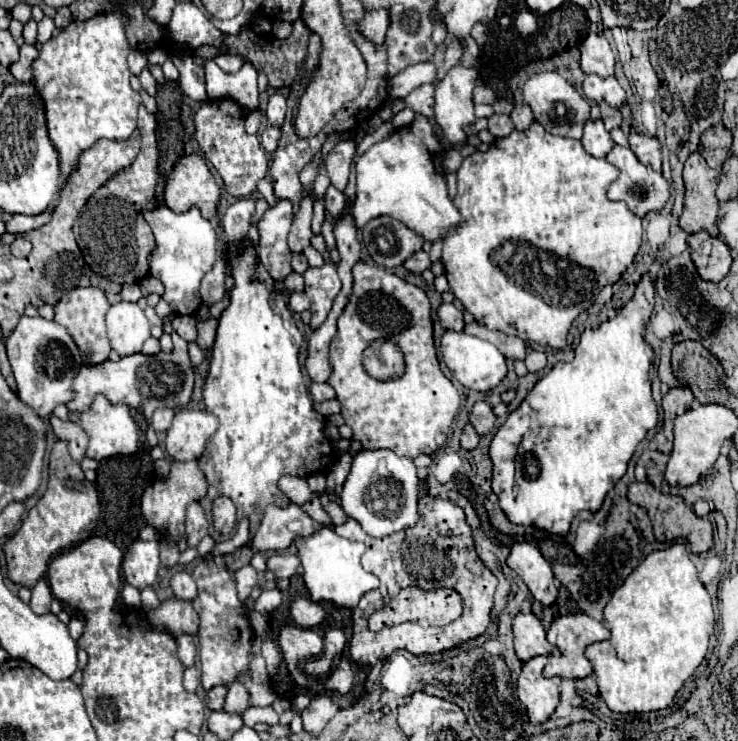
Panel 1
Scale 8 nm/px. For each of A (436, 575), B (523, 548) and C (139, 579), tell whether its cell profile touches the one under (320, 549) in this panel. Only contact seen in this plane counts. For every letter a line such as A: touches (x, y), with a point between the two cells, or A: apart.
A: touches (361, 557)
B: apart
C: apart

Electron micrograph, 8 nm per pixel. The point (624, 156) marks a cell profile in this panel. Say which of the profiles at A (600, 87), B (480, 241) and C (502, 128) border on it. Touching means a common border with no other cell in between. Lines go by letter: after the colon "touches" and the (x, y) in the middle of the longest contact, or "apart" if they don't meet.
A: apart
B: touches (619, 200)
C: apart

